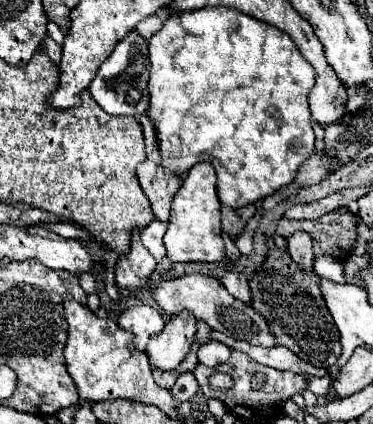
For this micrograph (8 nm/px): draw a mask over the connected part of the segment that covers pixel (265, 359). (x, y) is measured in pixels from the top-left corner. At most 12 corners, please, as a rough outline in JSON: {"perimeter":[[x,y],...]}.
{"perimeter":[[223,333],[213,339],[247,353],[253,361],[299,375],[327,375],[285,347],[255,347]]}

